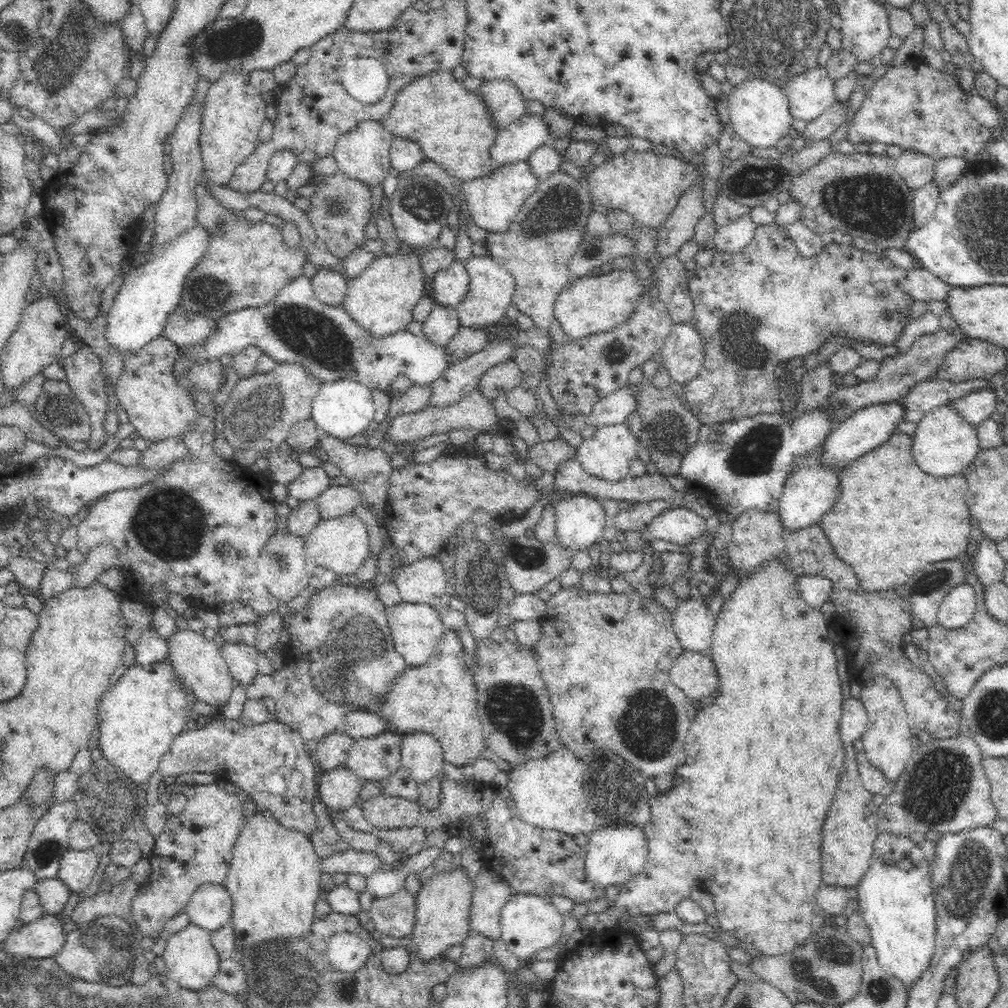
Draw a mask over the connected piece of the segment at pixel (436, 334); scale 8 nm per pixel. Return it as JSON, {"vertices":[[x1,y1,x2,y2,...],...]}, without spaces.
{"vertices":[[441,304,432,305,431,311,422,323,423,337,436,346,446,346,461,327,457,317,457,309]]}

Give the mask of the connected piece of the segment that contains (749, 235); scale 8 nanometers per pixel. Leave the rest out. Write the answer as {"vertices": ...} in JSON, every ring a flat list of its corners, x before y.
{"vertices":[[744,214,732,220,726,226,720,226,713,236,718,252,740,252,742,248,752,242,757,227,751,221,749,214]]}

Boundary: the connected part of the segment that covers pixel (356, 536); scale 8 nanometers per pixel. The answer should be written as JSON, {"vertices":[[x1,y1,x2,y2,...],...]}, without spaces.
{"vertices":[[351,512,338,518,320,519,305,540,305,556,312,558,317,566,329,568,341,577,355,574,369,557,369,549,370,535,366,525,358,517,351,515]]}

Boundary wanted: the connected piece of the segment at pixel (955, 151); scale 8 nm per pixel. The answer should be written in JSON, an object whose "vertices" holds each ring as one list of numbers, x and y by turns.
{"vertices":[[908,58,901,66,894,63,884,75,877,78,874,85,868,87,861,107,847,129,846,140,853,145,860,143,882,142,882,144,896,144,903,151,916,150,932,157,935,161,948,156,957,156,971,161,976,154,985,148,985,142,990,138,991,129,980,124,966,109,966,98,956,81,956,74,947,71,938,71,930,68,921,59]]}

